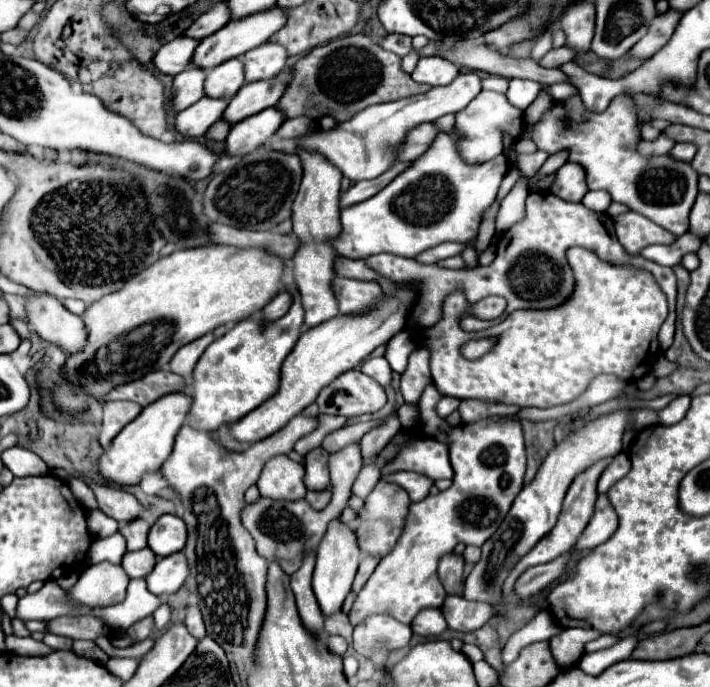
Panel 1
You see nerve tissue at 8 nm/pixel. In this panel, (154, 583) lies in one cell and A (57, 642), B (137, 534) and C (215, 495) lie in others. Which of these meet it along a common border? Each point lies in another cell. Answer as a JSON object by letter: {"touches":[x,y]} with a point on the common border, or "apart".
{"A":"apart","B":"apart","C":{"touches":[187,563]}}

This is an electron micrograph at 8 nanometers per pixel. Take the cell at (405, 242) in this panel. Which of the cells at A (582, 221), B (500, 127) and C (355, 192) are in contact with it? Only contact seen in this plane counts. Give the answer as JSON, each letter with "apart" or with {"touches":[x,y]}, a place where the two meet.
{"A":{"touches":[390,254]},"B":{"touches":[469,162]},"C":{"touches":[379,190]}}

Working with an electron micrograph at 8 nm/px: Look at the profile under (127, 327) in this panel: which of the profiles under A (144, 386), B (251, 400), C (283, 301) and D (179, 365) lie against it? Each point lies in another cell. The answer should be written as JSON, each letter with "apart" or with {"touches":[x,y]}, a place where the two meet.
{"A":{"touches":[128,382]},"B":{"touches":[239,320]},"C":{"touches":[272,299]},"D":{"touches":[187,344]}}

